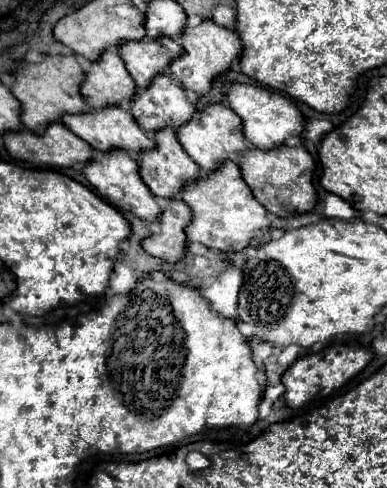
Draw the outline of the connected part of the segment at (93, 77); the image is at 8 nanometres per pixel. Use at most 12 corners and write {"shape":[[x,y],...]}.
{"shape":[[114,48],[84,72],[88,108],[126,104],[136,84]]}

